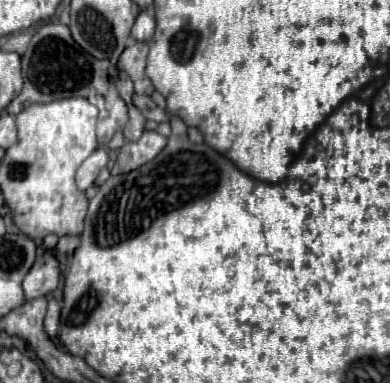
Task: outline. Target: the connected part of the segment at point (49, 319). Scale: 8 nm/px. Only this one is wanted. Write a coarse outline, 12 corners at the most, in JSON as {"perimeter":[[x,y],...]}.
{"perimeter":[[49,301],[45,333],[55,339],[59,327],[59,303]]}

